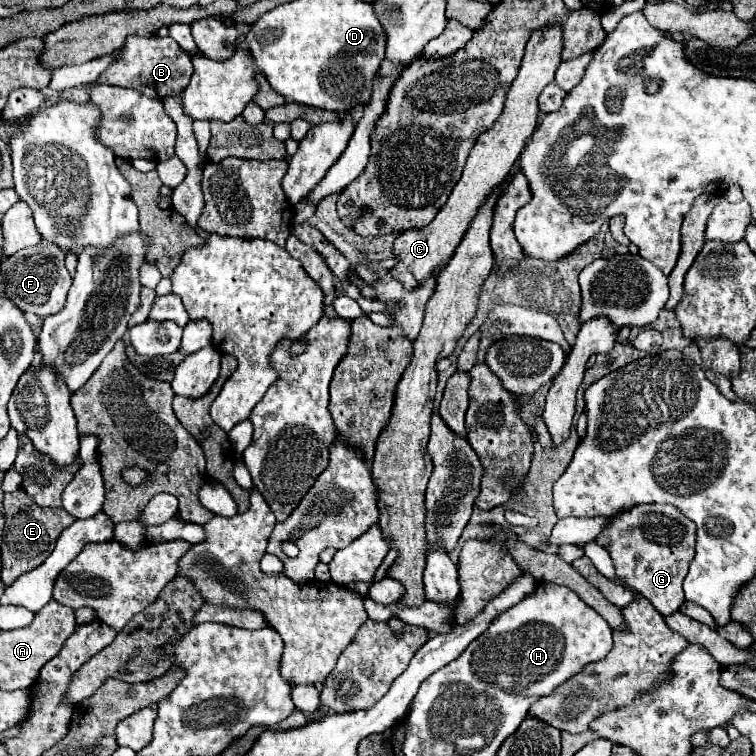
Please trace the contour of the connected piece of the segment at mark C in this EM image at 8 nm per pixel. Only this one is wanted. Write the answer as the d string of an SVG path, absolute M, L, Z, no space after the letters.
M549 25L541 27L531 33L531 39L527 41L525 55L519 67L519 75L511 83L507 95L505 95L505 107L503 113L497 117L497 121L479 135L475 147L471 149L463 175L459 183L453 187L447 203L441 207L437 217L421 227L421 229L407 229L397 237L395 247L395 257L399 263L391 269L397 281L401 281L407 289L417 287L421 281L433 275L435 269L439 269L443 263L451 259L455 253L457 245L461 243L465 231L469 229L471 221L479 213L479 207L483 201L491 195L493 189L505 183L509 177L513 165L517 163L527 139L533 135L537 127L537 117L539 117L539 107L537 107L537 97L555 79L555 71L561 63L561 49L563 49L563 33L561 25Z

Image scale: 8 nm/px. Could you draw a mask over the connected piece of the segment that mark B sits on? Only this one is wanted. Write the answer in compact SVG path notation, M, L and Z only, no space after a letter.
M127 37L125 49L119 51L121 57L109 65L109 69L99 77L99 83L137 89L147 97L165 99L169 93L181 93L189 83L193 65L189 53L185 53L171 37Z

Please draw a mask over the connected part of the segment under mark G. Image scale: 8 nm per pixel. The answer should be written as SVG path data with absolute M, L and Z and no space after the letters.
M647 503L613 517L611 525L603 529L601 537L597 537L597 543L609 551L617 577L649 599L651 605L667 617L685 601L683 579L695 557L695 529L695 523L681 515L677 507Z

